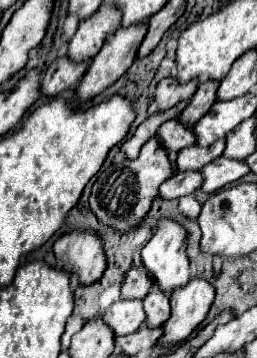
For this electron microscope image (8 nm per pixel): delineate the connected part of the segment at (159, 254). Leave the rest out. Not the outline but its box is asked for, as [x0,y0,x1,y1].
[142,220,190,296]

